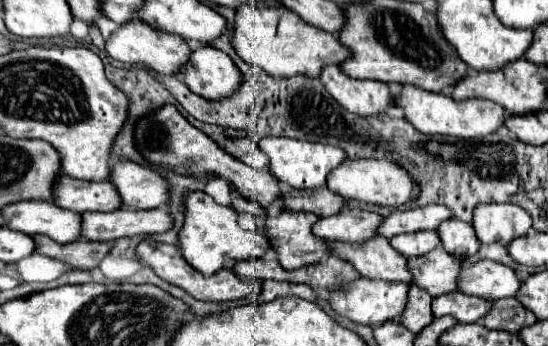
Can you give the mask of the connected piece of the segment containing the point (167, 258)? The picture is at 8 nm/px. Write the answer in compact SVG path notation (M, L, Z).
M144 239L136 247L136 255L138 255L138 261L146 267L152 267L158 277L166 279L168 283L174 283L176 287L182 287L186 293L190 293L194 299L200 299L200 301L234 301L234 299L240 299L240 297L260 293L260 283L258 281L244 281L244 279L236 277L234 271L230 271L230 269L216 271L210 277L202 275L200 271L194 271L194 267L190 267L182 259L176 245L166 245L166 243L156 243L156 241Z

